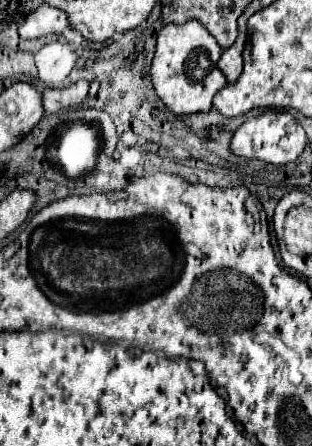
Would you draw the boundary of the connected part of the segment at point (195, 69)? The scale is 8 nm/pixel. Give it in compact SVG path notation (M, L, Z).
M194 20L186 22L184 26L168 24L160 30L150 74L156 94L174 114L208 112L212 108L214 94L220 92L226 84L226 76L222 76L216 66L220 54L222 50L218 48L214 36L202 30L200 24L196 24Z

